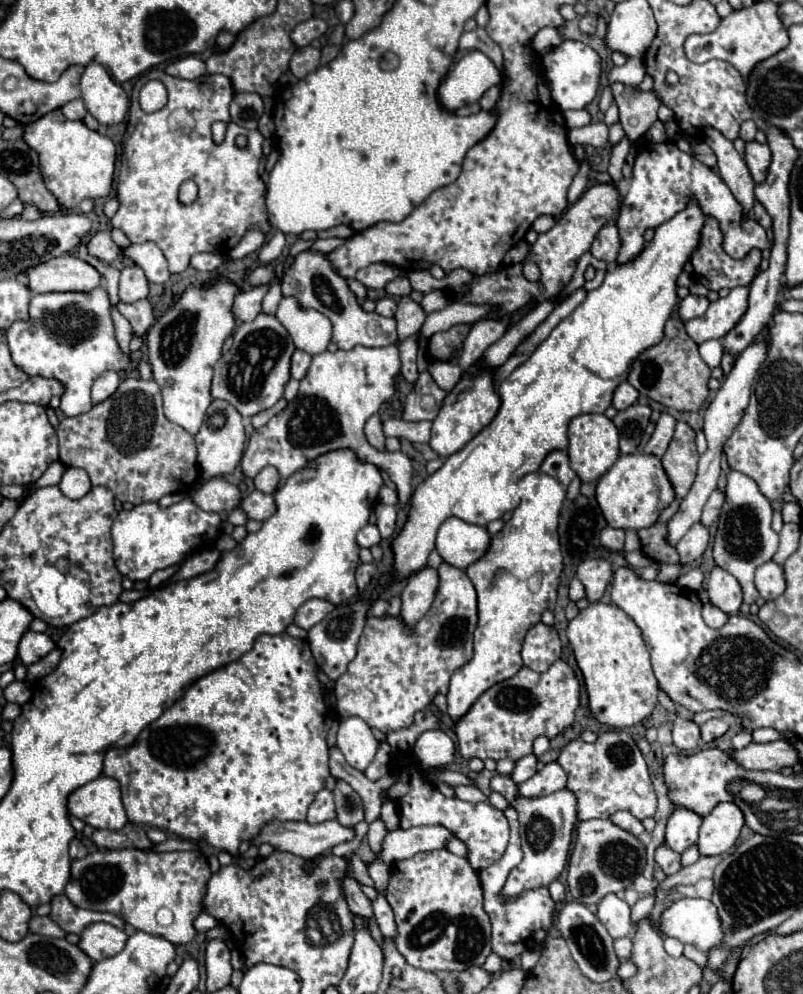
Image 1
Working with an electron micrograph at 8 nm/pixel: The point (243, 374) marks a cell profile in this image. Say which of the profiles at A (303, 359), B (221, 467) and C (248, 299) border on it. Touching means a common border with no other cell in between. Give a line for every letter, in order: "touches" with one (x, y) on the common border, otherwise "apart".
A: touches (290, 362)
B: touches (232, 405)
C: touches (250, 320)

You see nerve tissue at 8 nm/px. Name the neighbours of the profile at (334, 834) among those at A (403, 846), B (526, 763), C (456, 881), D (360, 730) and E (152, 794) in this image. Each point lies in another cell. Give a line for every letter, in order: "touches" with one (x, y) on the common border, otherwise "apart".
A: apart
B: apart
C: apart
D: apart
E: touches (278, 821)

